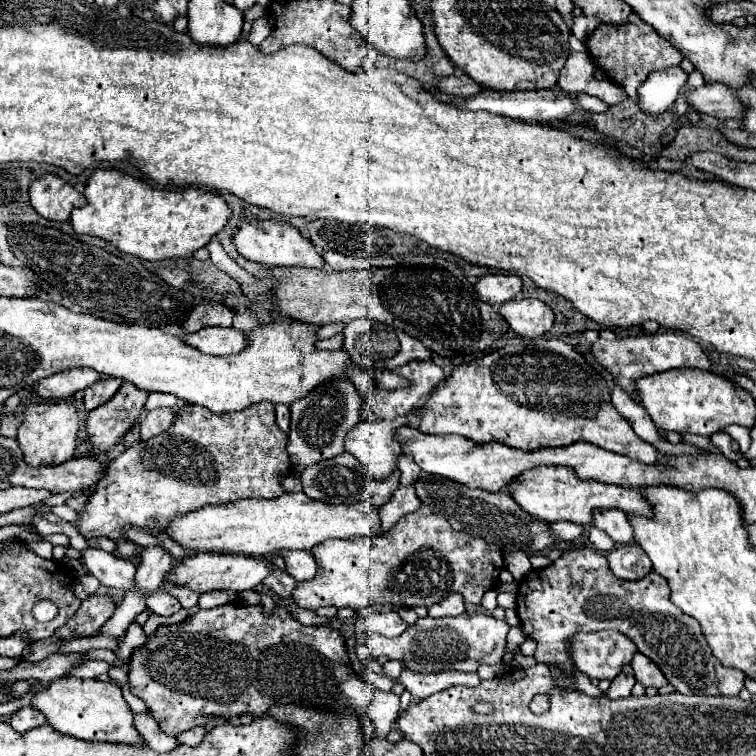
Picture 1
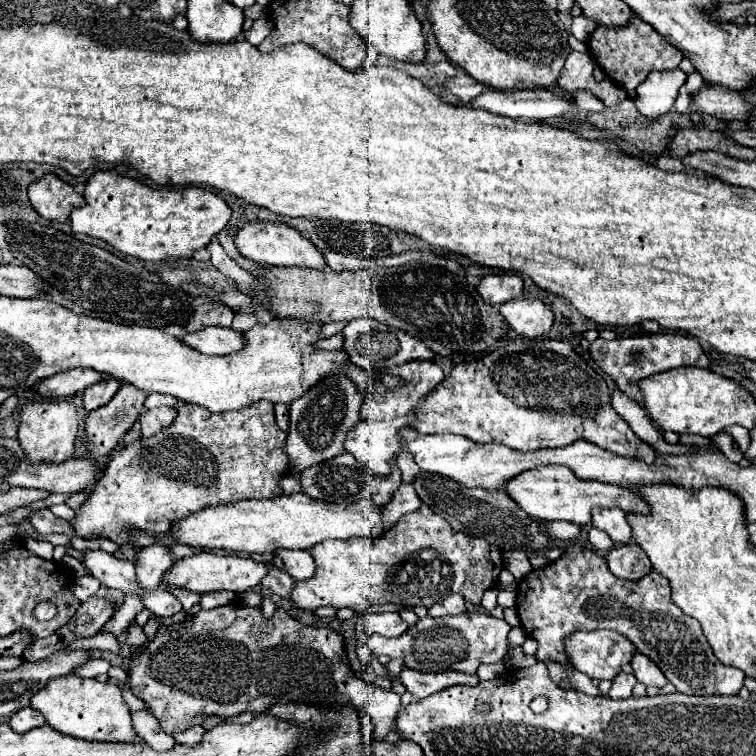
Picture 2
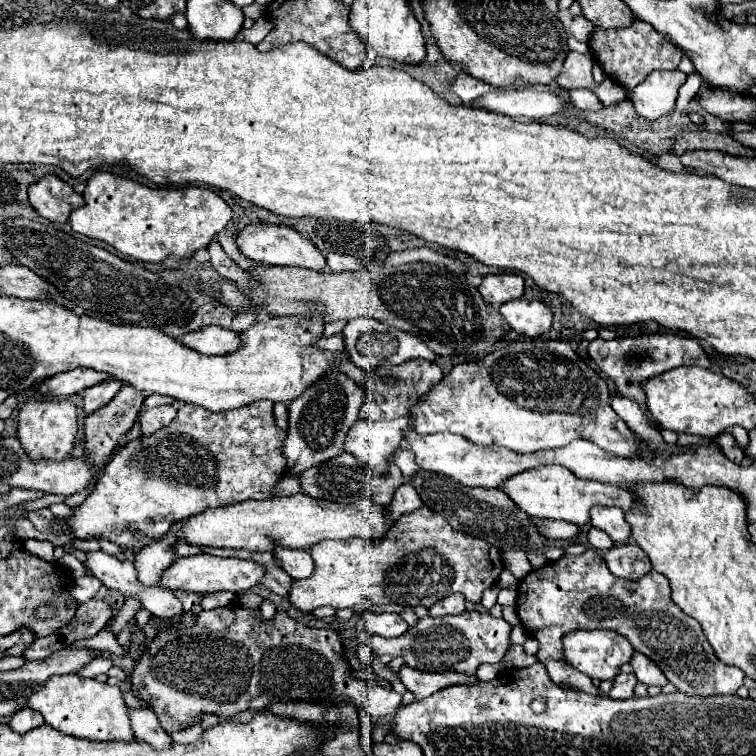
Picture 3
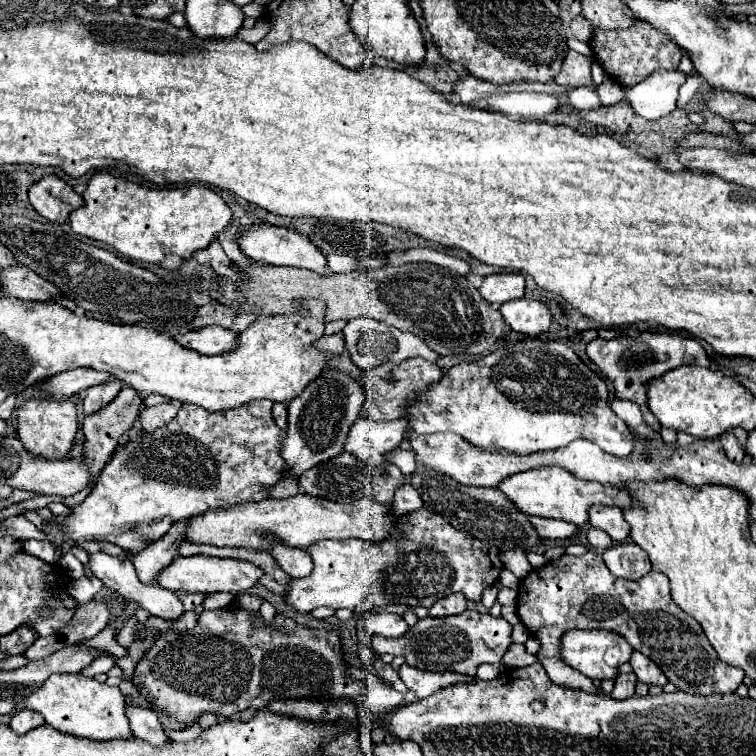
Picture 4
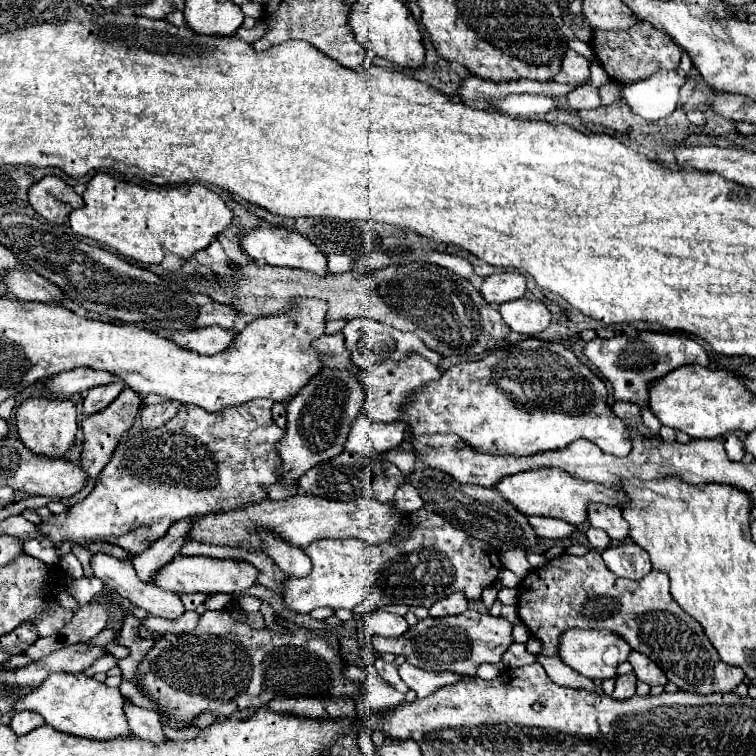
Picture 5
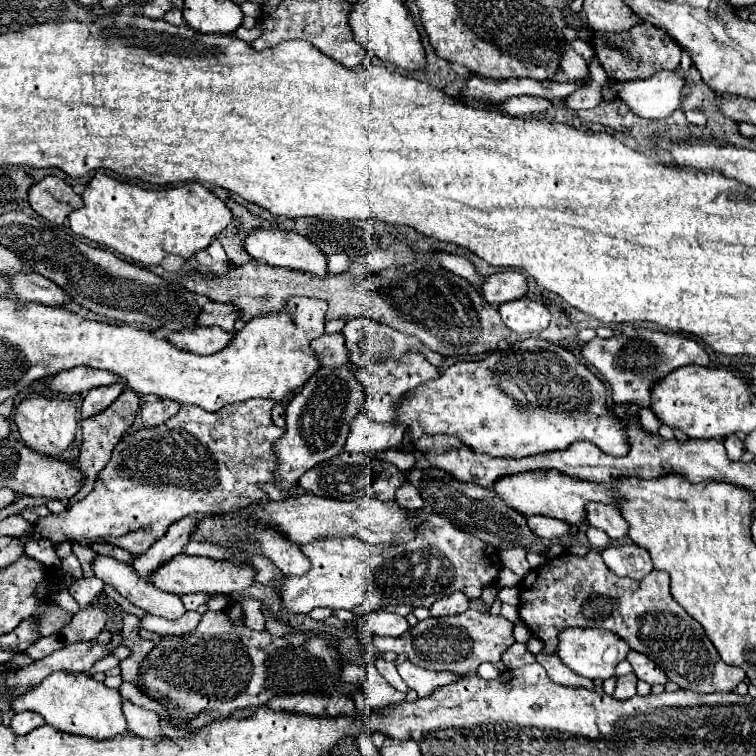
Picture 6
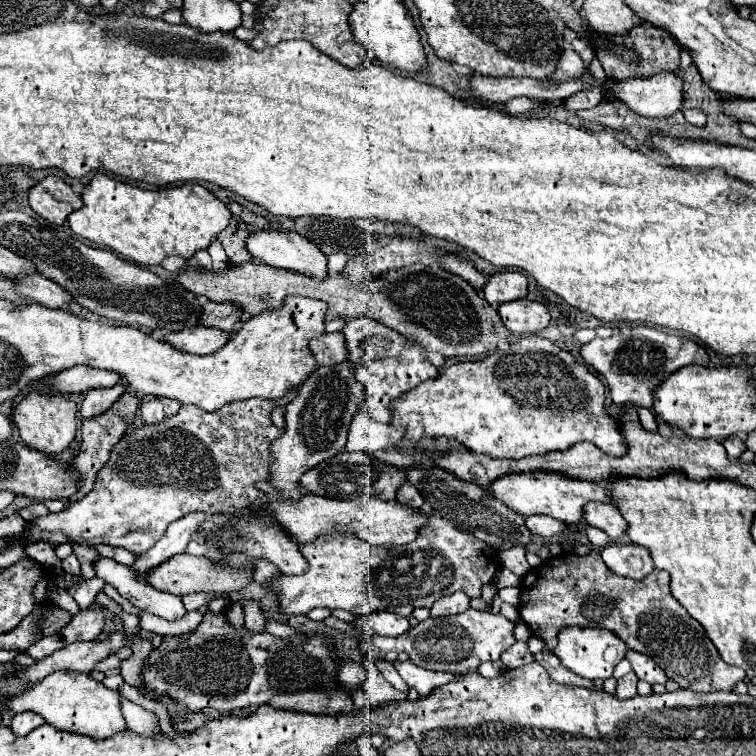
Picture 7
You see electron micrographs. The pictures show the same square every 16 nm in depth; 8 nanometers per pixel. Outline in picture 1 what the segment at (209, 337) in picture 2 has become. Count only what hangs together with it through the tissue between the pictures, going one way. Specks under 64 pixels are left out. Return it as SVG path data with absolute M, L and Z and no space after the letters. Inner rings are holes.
M220 326L184 334L182 340L192 348L212 356L228 356L246 348L244 332L238 332L234 328L220 328Z

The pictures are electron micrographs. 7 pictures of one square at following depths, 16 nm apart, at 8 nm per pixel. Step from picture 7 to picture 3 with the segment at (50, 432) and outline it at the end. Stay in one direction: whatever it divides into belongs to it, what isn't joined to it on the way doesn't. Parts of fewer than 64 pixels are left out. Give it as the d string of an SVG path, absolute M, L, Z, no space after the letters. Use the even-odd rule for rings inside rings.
M28 400L18 410L18 440L24 450L32 456L32 460L64 460L70 456L74 438L78 432L78 416L76 406L72 402L60 400Z

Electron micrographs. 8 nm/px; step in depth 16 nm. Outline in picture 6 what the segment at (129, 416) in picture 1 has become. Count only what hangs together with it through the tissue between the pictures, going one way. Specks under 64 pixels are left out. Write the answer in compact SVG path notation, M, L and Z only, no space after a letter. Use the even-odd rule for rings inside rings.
M124 390L124 396L120 396L120 400L116 400L116 404L112 404L112 408L108 408L108 412L102 412L100 416L92 416L88 420L82 420L84 442L80 448L80 456L74 460L74 464L84 474L84 482L82 482L82 488L72 496L72 498L76 498L76 502L82 500L94 488L94 480L96 480L98 472L110 460L112 446L116 446L120 442L120 438L126 434L126 430L132 426L138 408L140 408L140 398L132 390Z

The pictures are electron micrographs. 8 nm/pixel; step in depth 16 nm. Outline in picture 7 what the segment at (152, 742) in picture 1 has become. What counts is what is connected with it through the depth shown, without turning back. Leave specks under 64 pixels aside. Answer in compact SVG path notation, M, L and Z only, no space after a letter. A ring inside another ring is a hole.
M120 696L120 708L122 708L122 714L124 714L124 720L126 720L126 726L138 734L144 734L144 736L152 736L152 732L156 734L156 726L158 726L158 718L154 712L148 712L144 710L142 706L130 702L128 698Z

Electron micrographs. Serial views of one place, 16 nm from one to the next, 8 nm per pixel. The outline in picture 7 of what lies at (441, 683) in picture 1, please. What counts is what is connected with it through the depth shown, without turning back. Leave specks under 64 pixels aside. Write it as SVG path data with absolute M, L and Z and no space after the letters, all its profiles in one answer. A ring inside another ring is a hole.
M392 662L394 668L398 670L398 674L402 676L402 680L410 686L416 688L420 692L420 696L428 696L434 688L448 684L450 680L454 680L454 674L450 672L432 672L432 670L424 670L416 664L408 662Z

